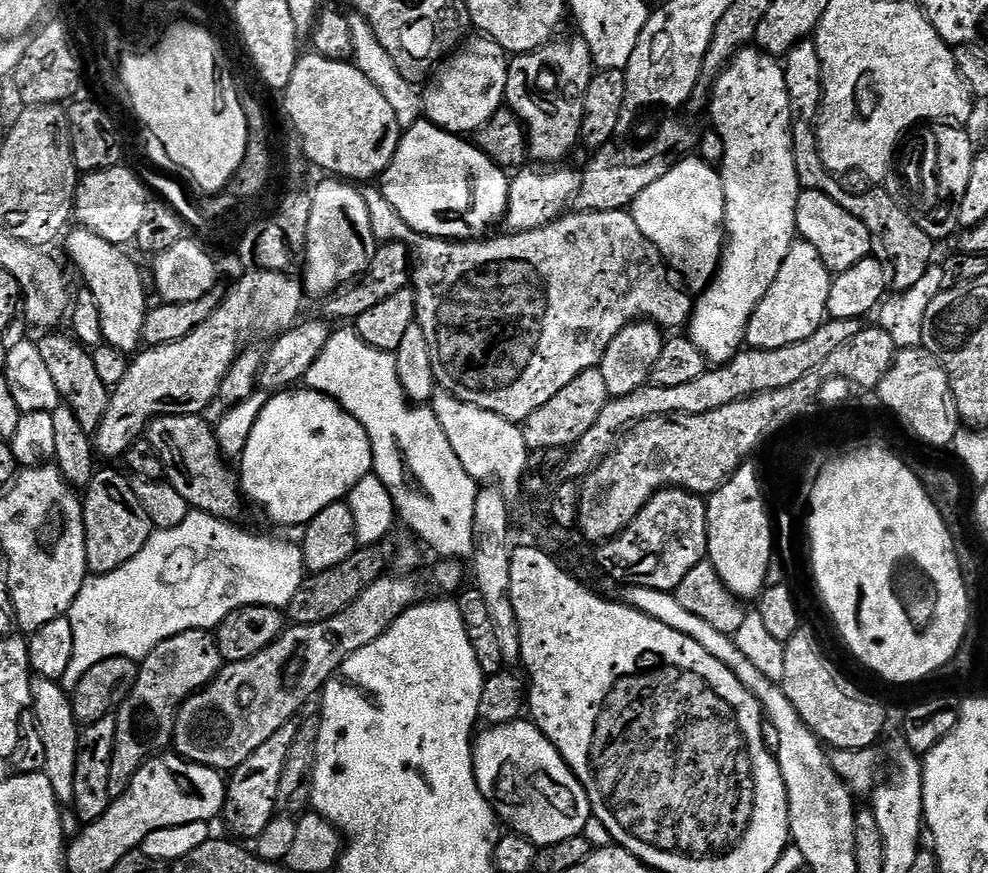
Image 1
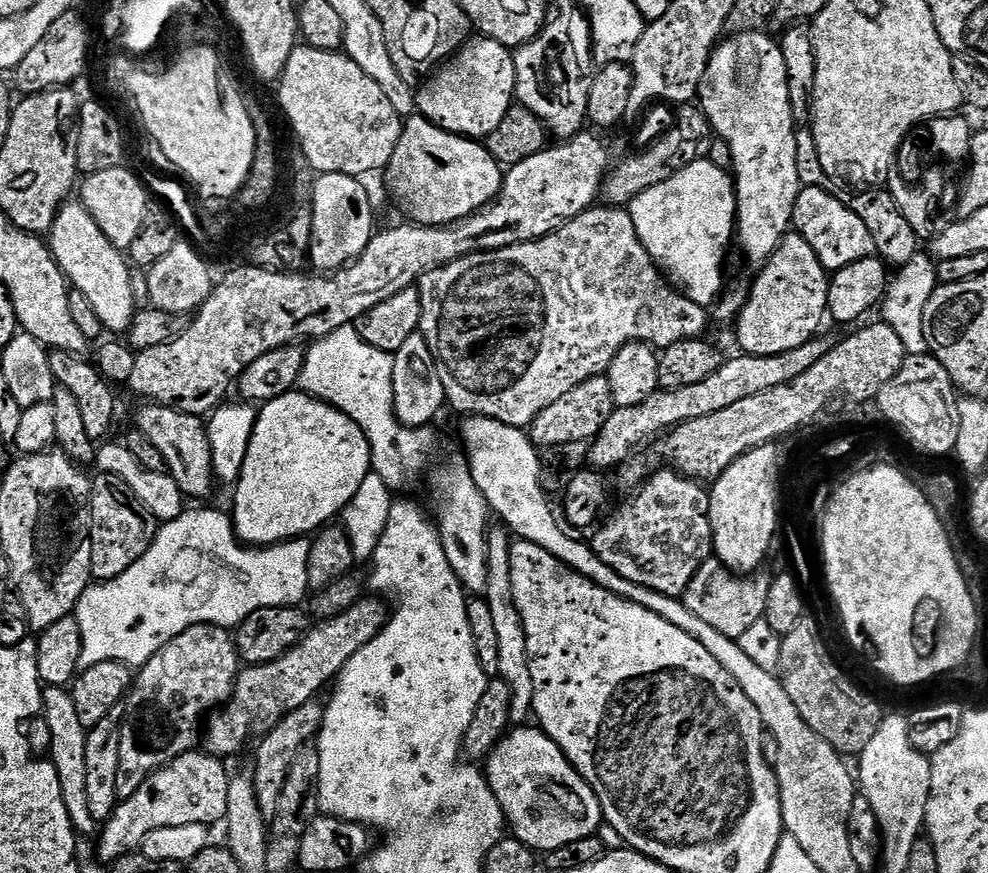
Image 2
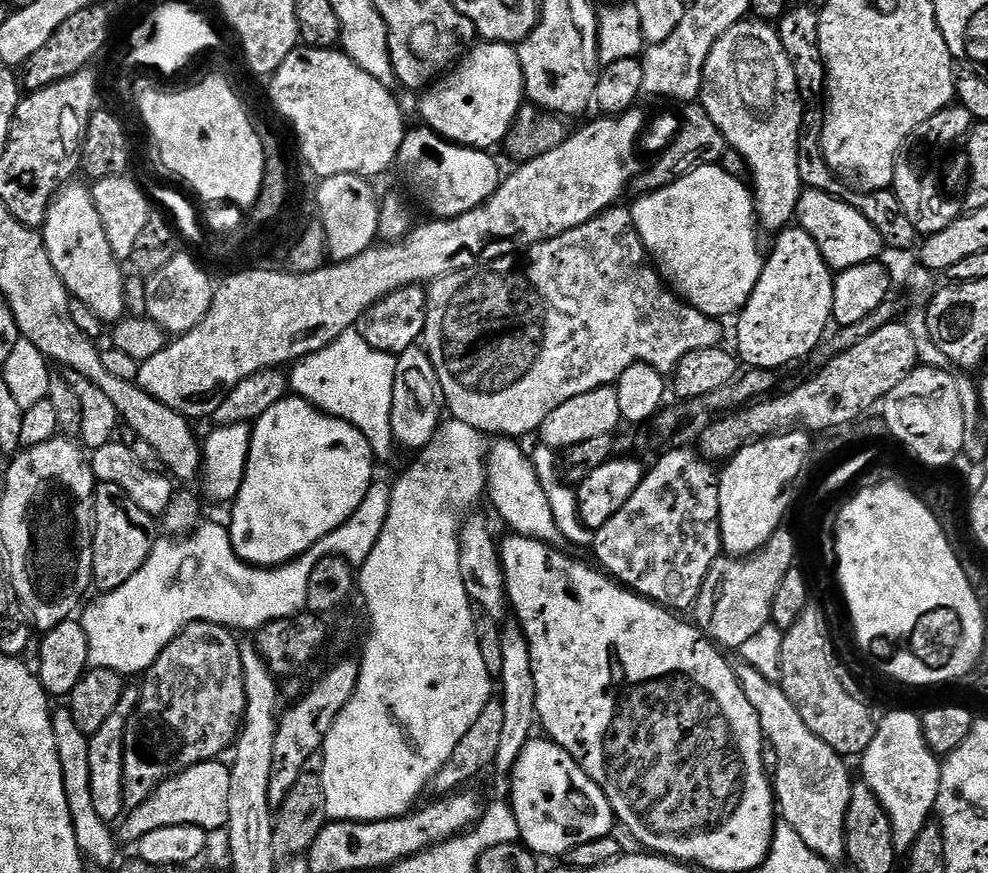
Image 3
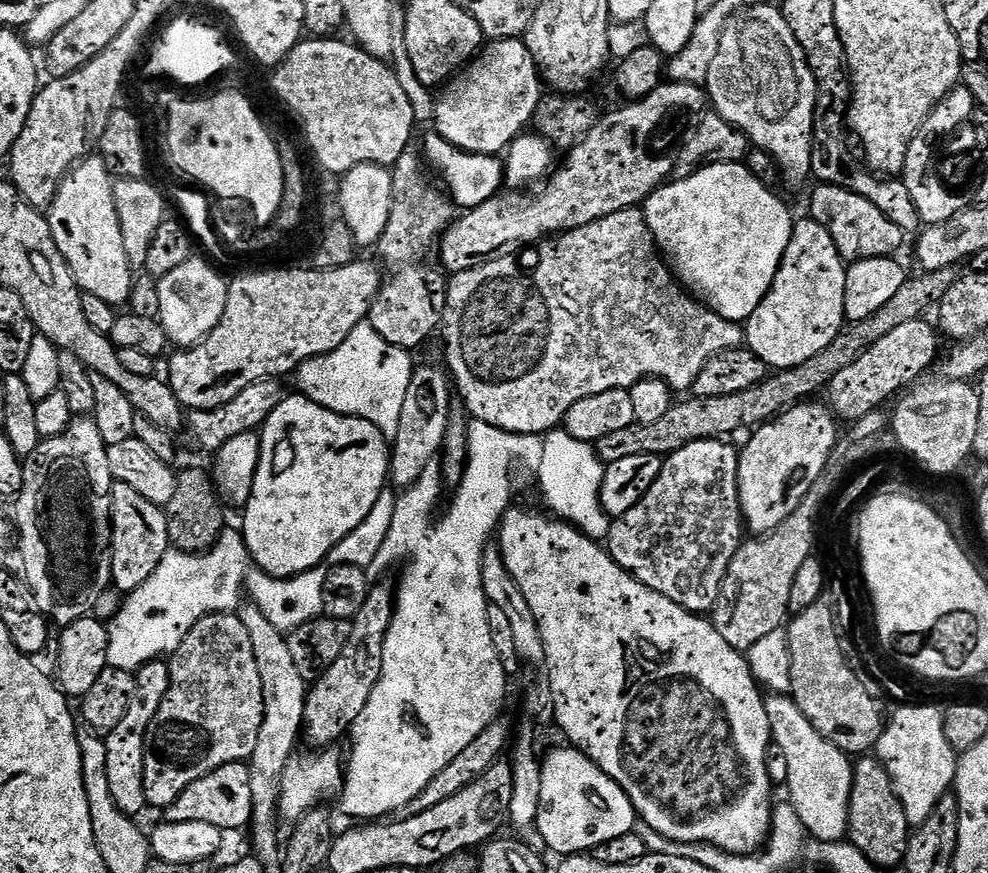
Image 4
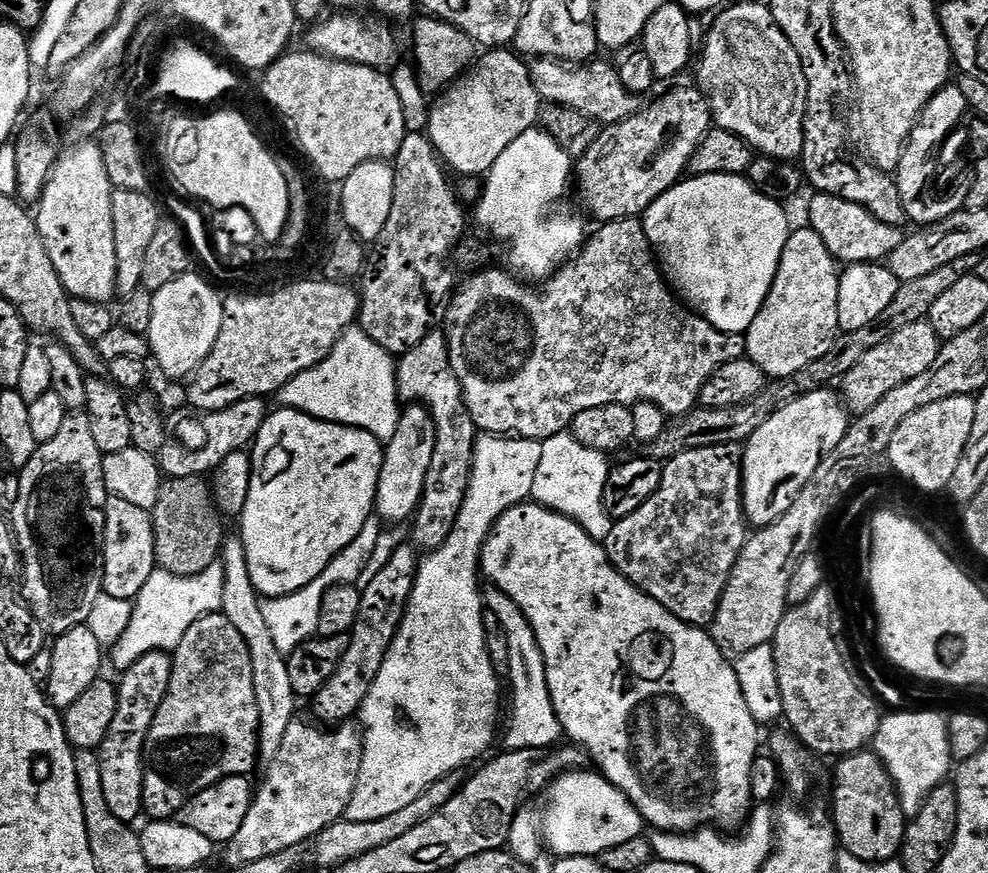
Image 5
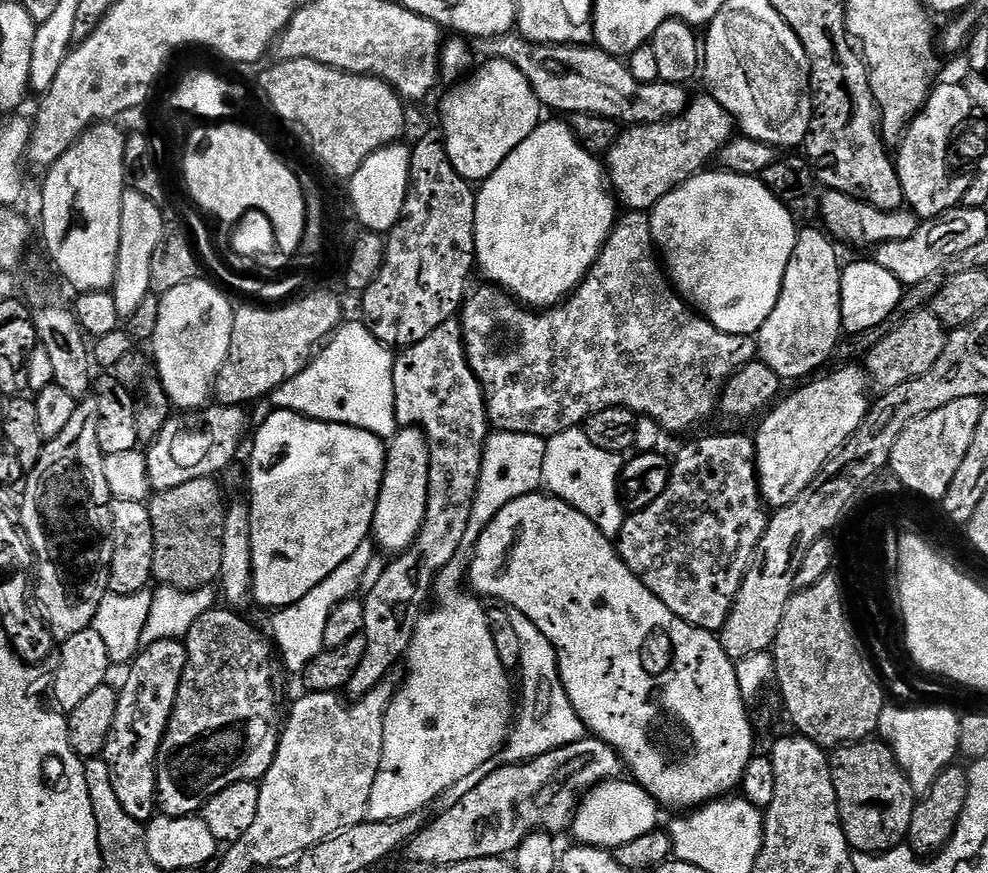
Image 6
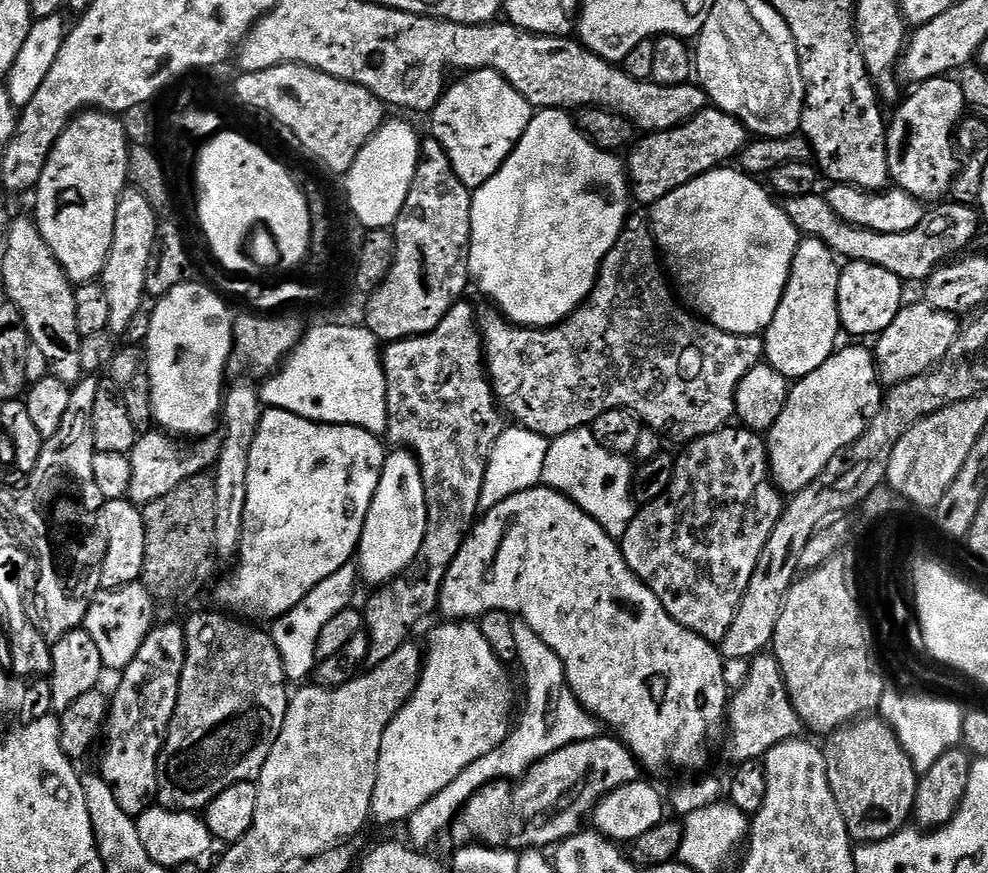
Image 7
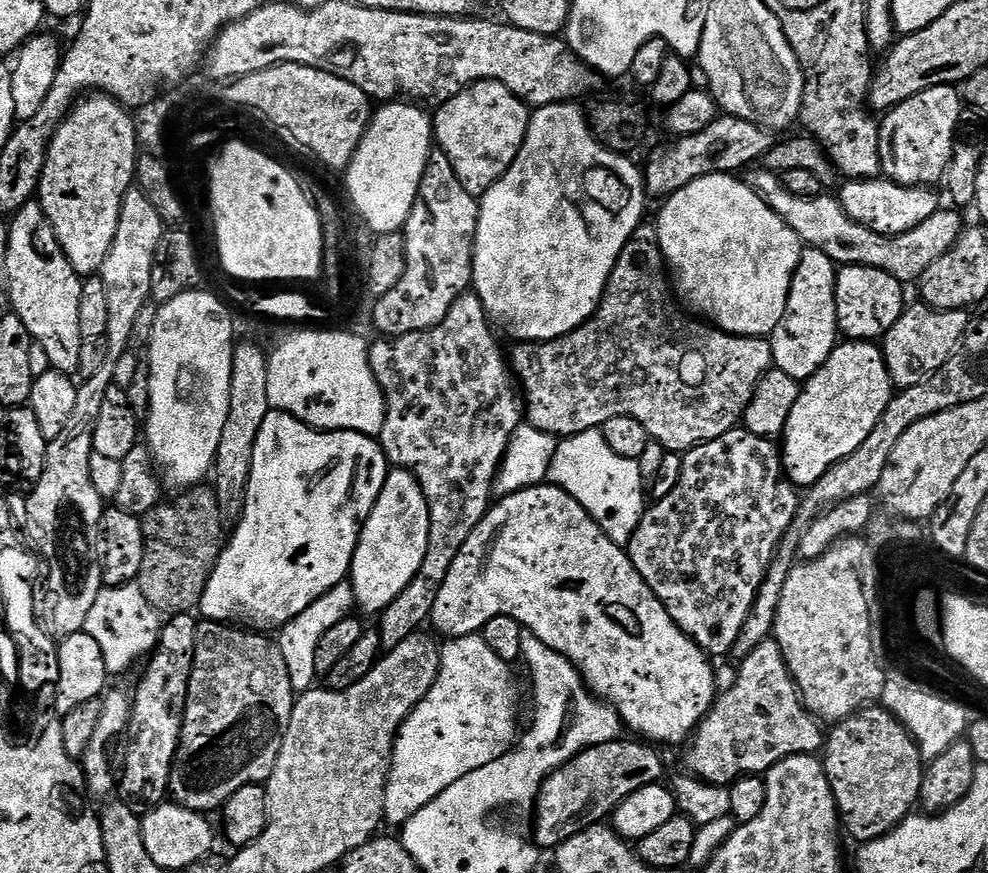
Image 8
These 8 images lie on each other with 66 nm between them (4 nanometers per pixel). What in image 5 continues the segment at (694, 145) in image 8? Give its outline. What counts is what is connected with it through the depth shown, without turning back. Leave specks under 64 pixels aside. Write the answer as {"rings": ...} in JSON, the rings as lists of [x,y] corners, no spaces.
{"rings":[[[691,86],[692,88],[676,88],[673,92],[668,92],[661,98],[657,104],[641,107],[640,111],[632,113],[624,120],[617,120],[614,124],[605,124],[601,127],[598,138],[589,146],[584,154],[578,157],[574,164],[574,188],[580,191],[580,200],[588,207],[587,215],[593,216],[596,222],[607,222],[609,220],[626,220],[629,218],[643,217],[644,211],[657,200],[662,194],[666,194],[666,190],[670,190],[674,185],[680,183],[682,177],[688,169],[688,162],[691,156],[698,150],[704,137],[710,131],[714,124],[712,108],[708,104],[708,100],[704,97],[704,93],[699,87]]]}

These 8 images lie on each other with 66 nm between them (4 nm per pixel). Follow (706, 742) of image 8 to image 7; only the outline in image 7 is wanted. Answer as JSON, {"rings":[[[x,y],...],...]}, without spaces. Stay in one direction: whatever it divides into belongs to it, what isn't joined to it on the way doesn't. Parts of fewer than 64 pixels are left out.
{"rings":[[[763,652],[752,658],[745,684],[729,701],[726,724],[730,726],[726,750],[736,764],[759,761],[768,755],[770,749],[803,733],[804,727],[789,700],[781,667],[771,653]]]}

